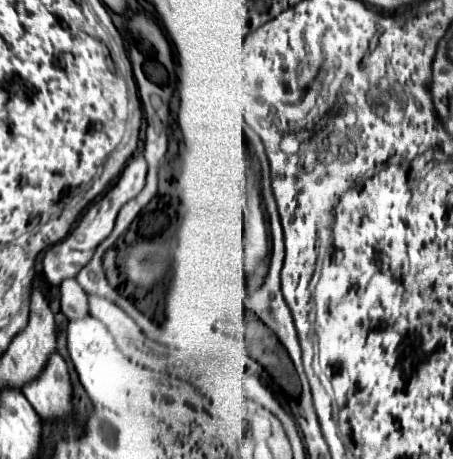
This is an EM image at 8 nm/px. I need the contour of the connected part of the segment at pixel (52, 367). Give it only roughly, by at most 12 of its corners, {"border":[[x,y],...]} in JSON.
{"border":[[52,353],[22,393],[40,417],[72,413],[64,359]]}

